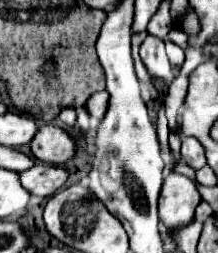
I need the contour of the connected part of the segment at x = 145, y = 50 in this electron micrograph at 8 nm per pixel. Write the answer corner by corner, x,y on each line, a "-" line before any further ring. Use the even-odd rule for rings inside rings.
147,35
143,45
141,45
141,59
143,59
147,71
153,77
157,77
157,79
161,79
165,83
173,81
173,69
171,69
171,63
167,59
167,53
165,53
163,39

